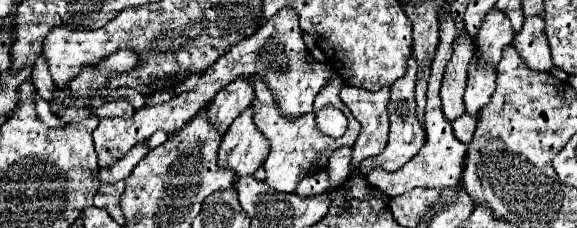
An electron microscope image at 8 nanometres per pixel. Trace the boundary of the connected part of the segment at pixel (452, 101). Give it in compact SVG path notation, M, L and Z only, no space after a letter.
M458 35L454 41L454 55L450 63L446 65L444 81L442 81L442 111L448 121L454 121L456 117L464 115L464 101L462 93L466 89L466 79L468 79L468 61L472 57L472 41L466 35Z

